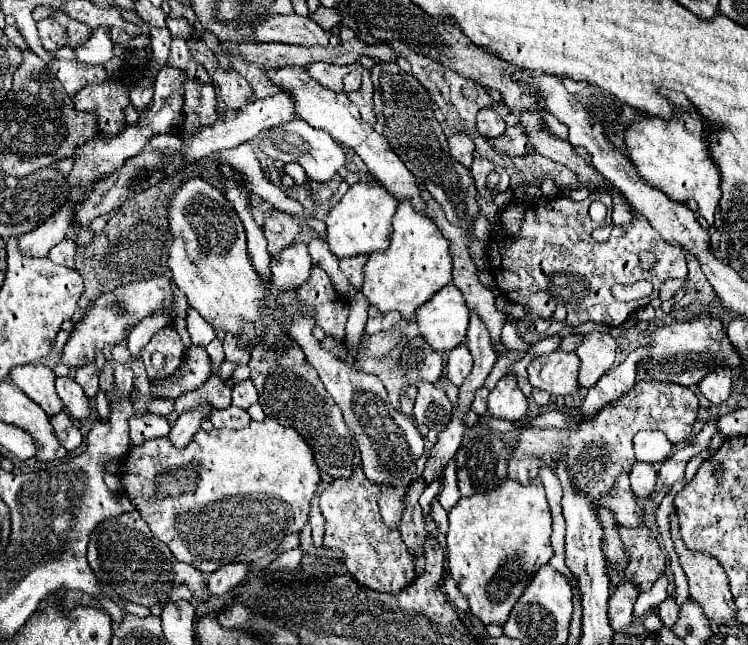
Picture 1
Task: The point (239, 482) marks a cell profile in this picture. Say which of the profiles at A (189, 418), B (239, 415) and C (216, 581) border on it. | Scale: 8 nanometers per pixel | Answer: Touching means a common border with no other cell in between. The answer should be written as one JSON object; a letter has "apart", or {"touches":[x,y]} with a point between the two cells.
{"A":{"touches":[183,447]},"B":{"touches":[232,428]},"C":{"touches":[226,564]}}

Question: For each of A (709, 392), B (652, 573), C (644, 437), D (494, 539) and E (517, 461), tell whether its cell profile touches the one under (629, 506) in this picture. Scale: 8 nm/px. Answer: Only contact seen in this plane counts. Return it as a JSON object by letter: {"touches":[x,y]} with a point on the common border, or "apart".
{"A":"apart","B":{"touches":[631,526]},"C":"apart","D":"apart","E":{"touches":[609,491]}}

